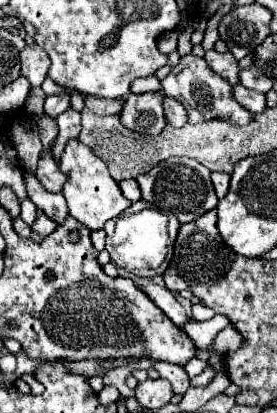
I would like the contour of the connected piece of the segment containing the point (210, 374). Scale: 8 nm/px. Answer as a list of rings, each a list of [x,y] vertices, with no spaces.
[[[207,366],[198,377],[194,377],[194,379],[190,379],[190,383],[192,383],[192,387],[206,387],[206,385],[210,385],[212,383],[212,379],[215,376],[215,371]]]

